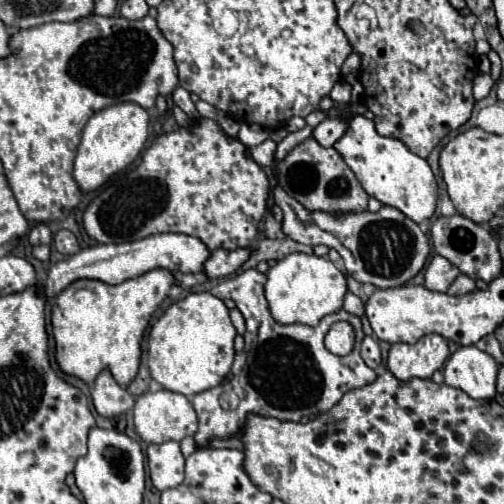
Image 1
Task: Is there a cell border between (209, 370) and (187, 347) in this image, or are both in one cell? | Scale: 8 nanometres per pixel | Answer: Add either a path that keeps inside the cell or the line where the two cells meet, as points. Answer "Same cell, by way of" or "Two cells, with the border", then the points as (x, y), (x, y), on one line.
Same cell, by way of (201, 361)

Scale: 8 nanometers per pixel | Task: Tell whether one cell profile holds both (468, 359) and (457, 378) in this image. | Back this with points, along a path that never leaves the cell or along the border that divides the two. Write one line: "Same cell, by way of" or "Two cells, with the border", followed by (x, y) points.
Same cell, by way of (465, 370)

